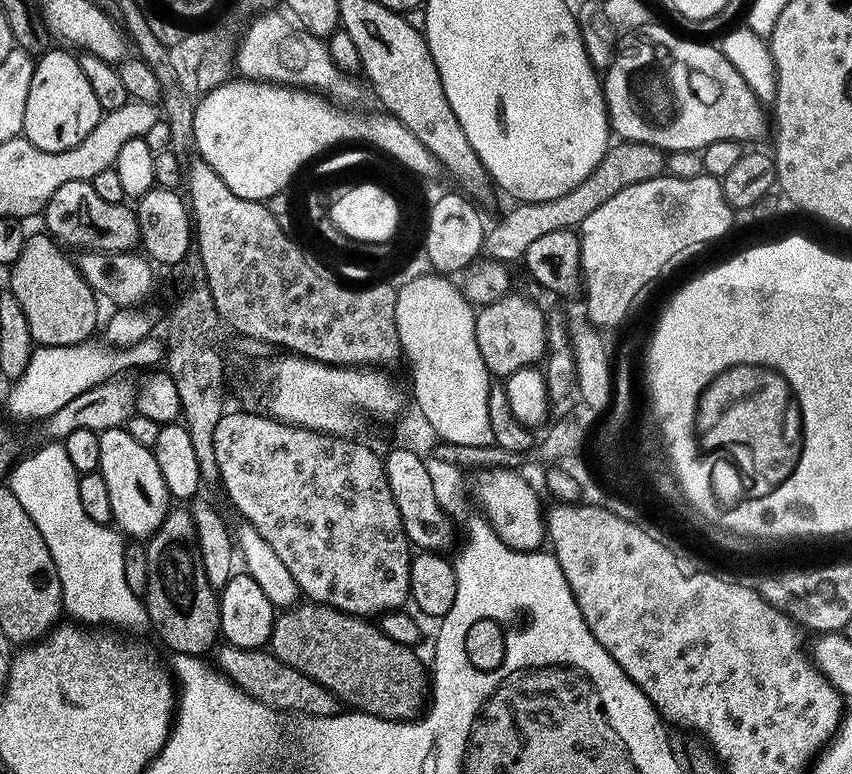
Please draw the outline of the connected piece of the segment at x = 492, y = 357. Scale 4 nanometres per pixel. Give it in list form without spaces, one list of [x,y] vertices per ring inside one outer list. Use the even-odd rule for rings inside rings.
[[[509,294],[493,304],[485,304],[476,313],[476,341],[493,377],[506,378],[514,370],[539,365],[545,359],[546,316],[523,295]]]

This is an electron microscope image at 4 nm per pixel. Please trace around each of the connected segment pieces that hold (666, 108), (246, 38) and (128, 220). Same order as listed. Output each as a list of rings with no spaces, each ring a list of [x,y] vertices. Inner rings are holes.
[[[651,22],[642,25],[640,29],[626,33],[619,37],[616,45],[615,55],[612,57],[611,64],[602,76],[602,87],[604,90],[604,102],[608,109],[608,123],[613,133],[617,132],[620,140],[633,140],[634,142],[642,142],[649,144],[655,148],[664,149],[665,153],[674,151],[696,151],[700,152],[706,146],[710,146],[710,142],[722,142],[723,140],[738,140],[741,142],[749,142],[748,140],[756,140],[764,132],[764,112],[761,101],[756,99],[756,95],[750,90],[750,86],[746,86],[746,82],[742,78],[742,74],[730,61],[724,57],[723,51],[719,47],[716,48],[712,44],[699,44],[696,40],[683,40],[680,36],[675,36],[668,28],[663,28],[657,22]]]
[[[265,11],[257,15],[234,48],[234,68],[245,80],[302,88],[317,93],[341,106],[354,106],[362,98],[361,81],[334,66],[327,43],[294,23],[279,11]]]
[[[86,180],[66,182],[66,186],[58,186],[54,198],[50,198],[43,210],[43,220],[43,227],[61,245],[73,244],[76,250],[131,252],[140,244],[140,227],[135,211],[127,203],[106,202],[94,191],[92,183]]]

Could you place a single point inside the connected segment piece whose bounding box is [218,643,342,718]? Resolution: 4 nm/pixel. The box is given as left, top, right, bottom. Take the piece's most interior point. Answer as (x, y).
(258, 672)

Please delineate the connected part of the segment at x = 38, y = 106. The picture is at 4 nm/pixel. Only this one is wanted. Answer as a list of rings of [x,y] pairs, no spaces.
[[[63,47],[54,48],[45,51],[35,61],[29,97],[26,100],[23,135],[42,150],[65,152],[70,150],[70,146],[78,146],[78,142],[82,142],[82,138],[94,130],[102,113],[86,74],[82,74],[79,59]]]

